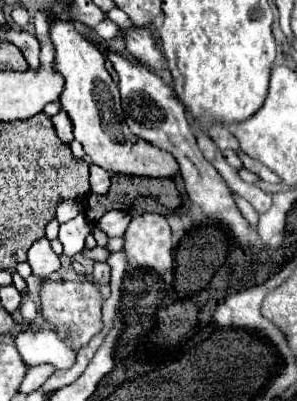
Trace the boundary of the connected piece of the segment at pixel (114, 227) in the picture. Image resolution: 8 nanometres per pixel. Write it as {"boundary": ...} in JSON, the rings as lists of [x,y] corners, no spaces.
{"boundary":[[[109,211],[95,223],[95,227],[99,227],[107,237],[121,237],[129,221],[131,215],[127,211]]]}

